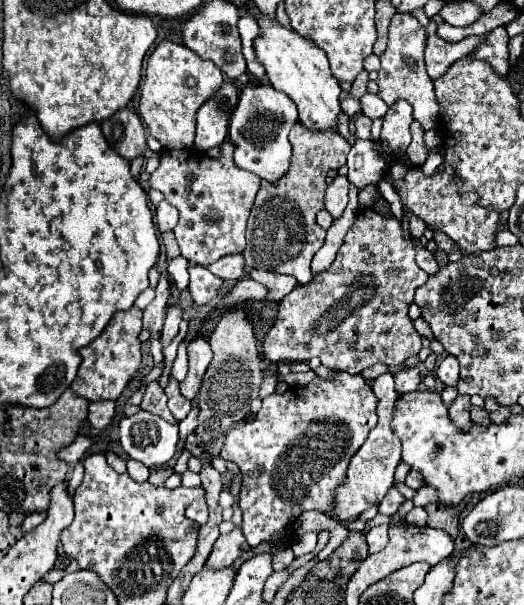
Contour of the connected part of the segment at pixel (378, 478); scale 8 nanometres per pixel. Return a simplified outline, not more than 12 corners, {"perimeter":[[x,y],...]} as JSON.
{"perimeter":[[392,372],[378,376],[378,424],[334,490],[330,520],[378,506],[400,464]]}

